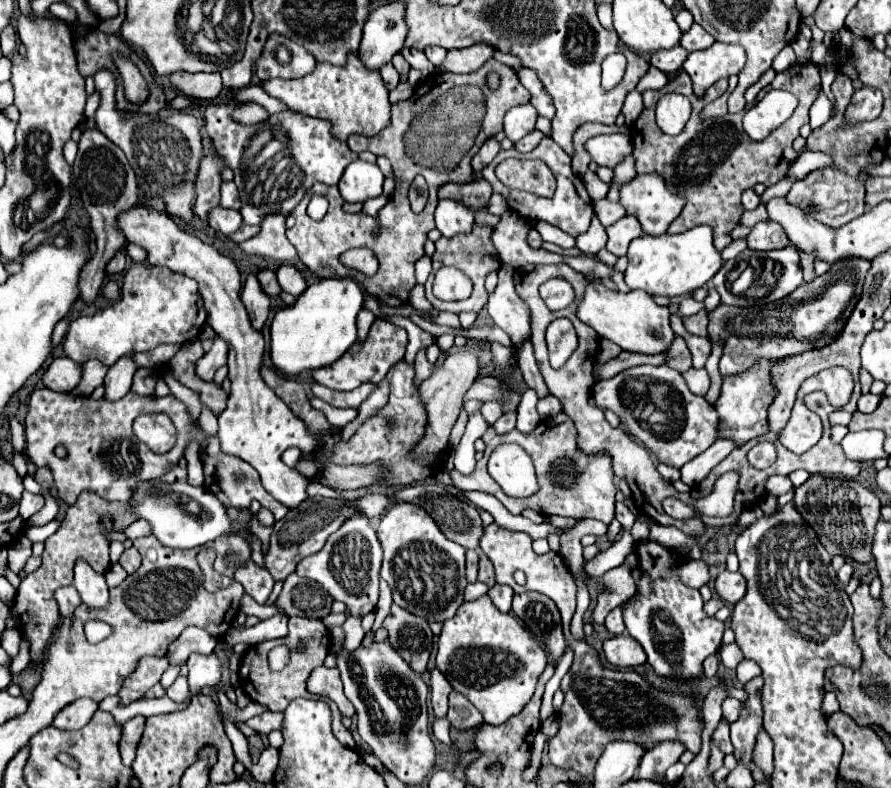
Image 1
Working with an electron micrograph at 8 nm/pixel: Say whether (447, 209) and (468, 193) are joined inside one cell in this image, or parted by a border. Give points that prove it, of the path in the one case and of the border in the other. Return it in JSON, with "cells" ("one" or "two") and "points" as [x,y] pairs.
{"cells":"two","points":[[439,199],[457,200],[464,203],[465,207],[469,207],[474,212],[475,223]]}

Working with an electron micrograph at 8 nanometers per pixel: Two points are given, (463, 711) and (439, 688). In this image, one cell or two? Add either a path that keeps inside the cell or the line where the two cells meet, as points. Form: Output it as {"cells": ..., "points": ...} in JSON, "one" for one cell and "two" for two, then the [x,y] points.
{"cells":"two","points":[[447,717],[447,711],[449,708],[449,695],[453,689]]}

